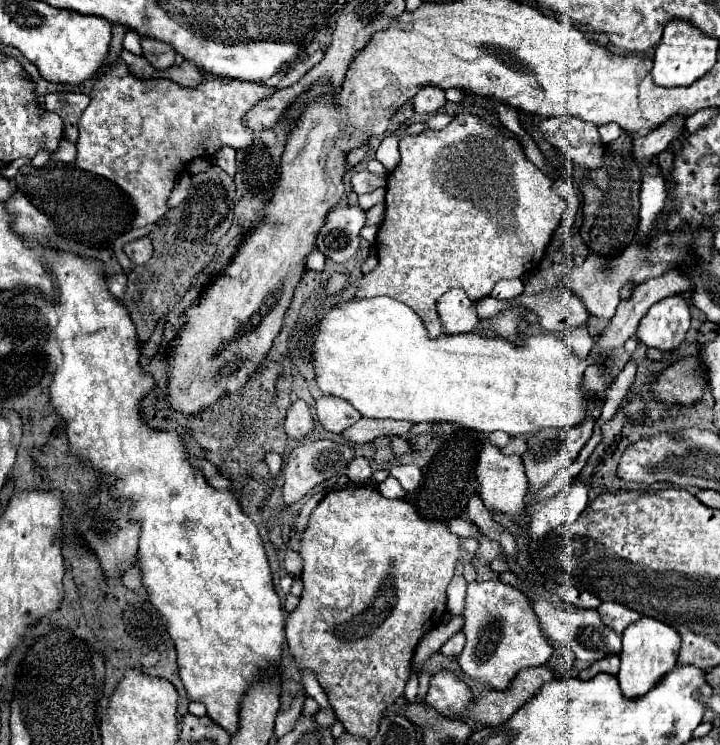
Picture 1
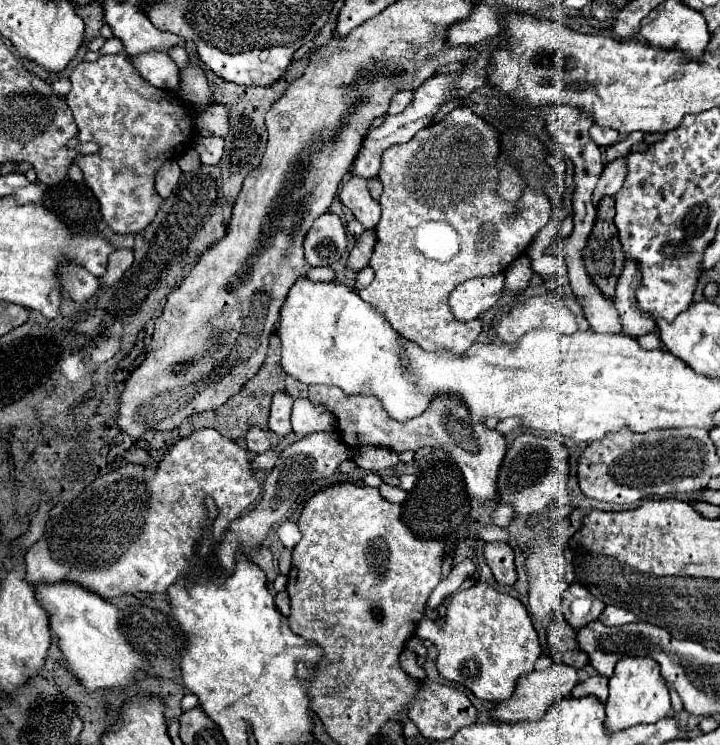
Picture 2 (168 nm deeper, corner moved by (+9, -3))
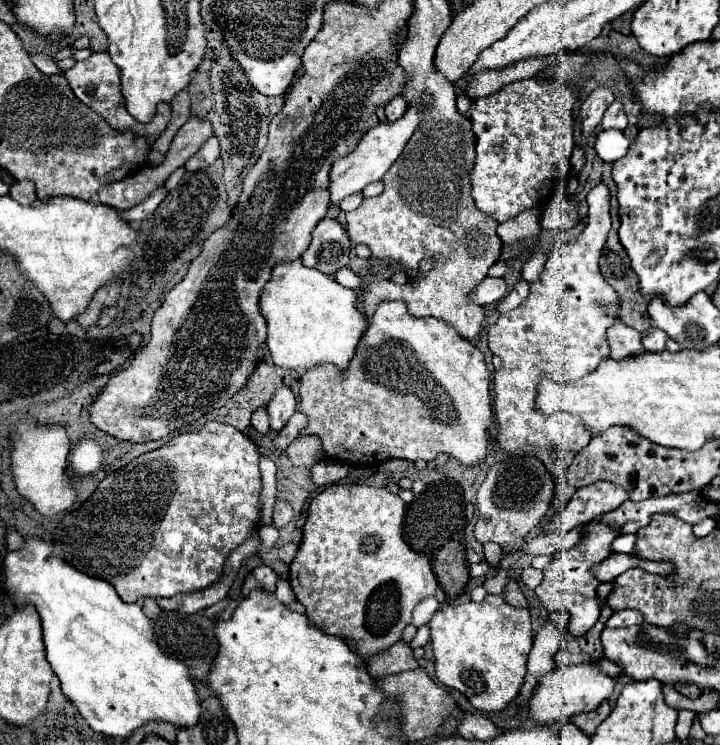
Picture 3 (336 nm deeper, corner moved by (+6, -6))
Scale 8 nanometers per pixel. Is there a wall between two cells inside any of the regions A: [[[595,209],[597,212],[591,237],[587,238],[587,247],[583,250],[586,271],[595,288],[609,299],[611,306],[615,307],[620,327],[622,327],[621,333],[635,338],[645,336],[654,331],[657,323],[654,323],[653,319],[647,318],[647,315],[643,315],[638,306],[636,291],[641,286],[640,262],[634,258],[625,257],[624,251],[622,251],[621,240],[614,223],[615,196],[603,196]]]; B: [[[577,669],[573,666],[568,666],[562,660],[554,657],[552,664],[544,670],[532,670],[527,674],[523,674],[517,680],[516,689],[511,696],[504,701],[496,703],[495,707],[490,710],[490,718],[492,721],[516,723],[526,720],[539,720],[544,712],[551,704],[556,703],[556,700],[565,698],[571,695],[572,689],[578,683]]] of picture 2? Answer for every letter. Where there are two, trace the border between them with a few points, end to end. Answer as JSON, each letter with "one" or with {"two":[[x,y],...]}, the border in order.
{"A":{"two":[[624,256],[622,258],[621,270],[615,283],[614,293],[609,299]]},"B":"one"}

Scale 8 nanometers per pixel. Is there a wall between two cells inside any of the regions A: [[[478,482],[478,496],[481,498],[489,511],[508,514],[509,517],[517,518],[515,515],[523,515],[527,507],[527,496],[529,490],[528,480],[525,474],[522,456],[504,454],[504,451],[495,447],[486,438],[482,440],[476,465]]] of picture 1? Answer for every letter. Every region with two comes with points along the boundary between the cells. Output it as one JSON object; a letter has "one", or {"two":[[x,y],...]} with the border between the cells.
{"A":"one"}

